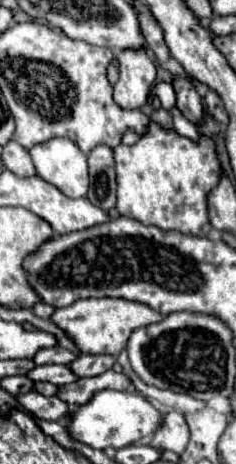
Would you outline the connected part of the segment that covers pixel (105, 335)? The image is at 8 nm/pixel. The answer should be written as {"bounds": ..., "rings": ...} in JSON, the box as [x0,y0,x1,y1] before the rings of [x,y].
{"bounds":[49,297,163,357],"rings":[[[103,297],[103,299],[81,299],[81,301],[75,301],[71,307],[55,309],[49,319],[59,329],[63,329],[67,337],[71,337],[71,341],[77,345],[81,353],[91,353],[91,355],[105,353],[105,355],[117,357],[127,345],[127,339],[133,329],[149,325],[149,323],[157,323],[163,317],[143,303]]]}

